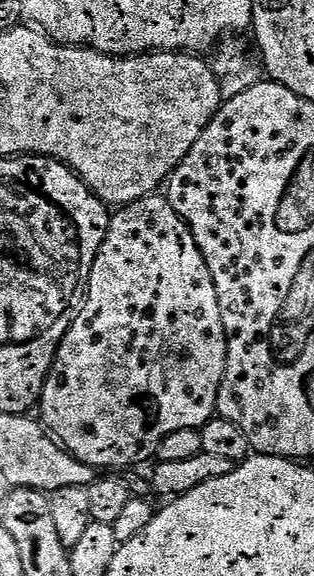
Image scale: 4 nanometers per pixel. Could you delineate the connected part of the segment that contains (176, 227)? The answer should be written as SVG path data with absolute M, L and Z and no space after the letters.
M156 194L154 196L146 196L132 204L122 205L112 215L109 222L109 230L105 234L105 242L100 246L97 258L93 262L93 270L89 278L89 286L87 287L87 301L83 304L81 314L77 314L77 318L73 322L73 326L65 334L65 338L59 341L59 349L55 355L55 361L51 367L51 373L47 375L47 380L43 384L43 395L39 397L37 405L38 415L41 417L42 423L45 425L48 432L67 449L70 456L76 456L81 462L85 462L90 468L96 470L123 470L119 468L127 468L130 464L143 464L150 456L154 457L158 453L159 447L163 439L169 434L173 434L173 430L189 430L190 428L202 429L203 425L208 424L216 415L219 407L219 391L221 390L221 382L223 376L227 372L227 331L223 325L221 318L221 306L217 298L217 286L213 282L213 274L209 270L209 266L205 262L205 258L201 254L201 250L197 246L197 242L193 238L191 228L181 218L181 214L177 214L177 210L173 210L173 206L168 202L166 195Z

